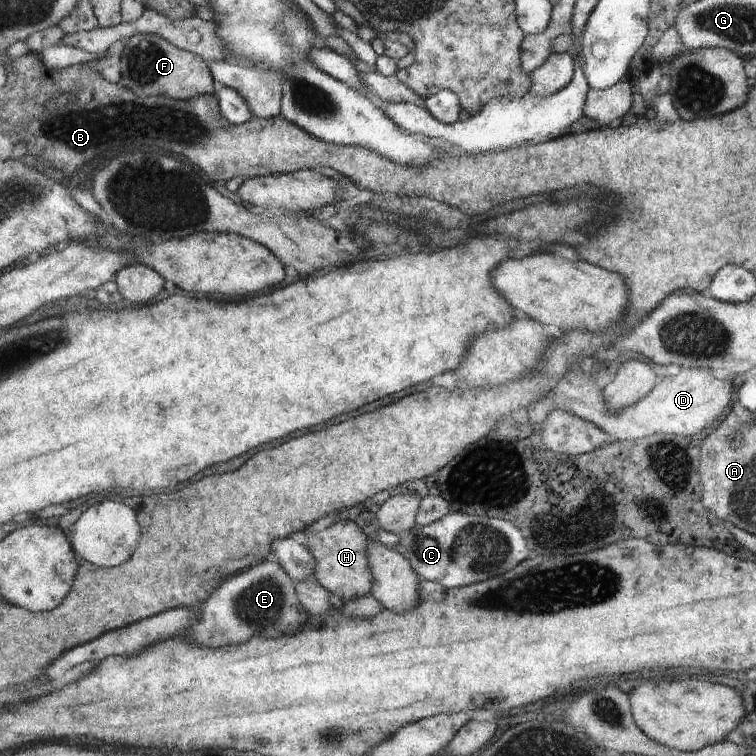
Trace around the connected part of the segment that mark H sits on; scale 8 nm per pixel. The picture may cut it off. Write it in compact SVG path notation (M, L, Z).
M337 521L330 527L319 532L306 533L308 549L318 560L315 580L322 584L330 593L342 598L344 603L356 601L358 598L372 595L374 590L374 574L368 560L369 538L365 532L352 521Z

